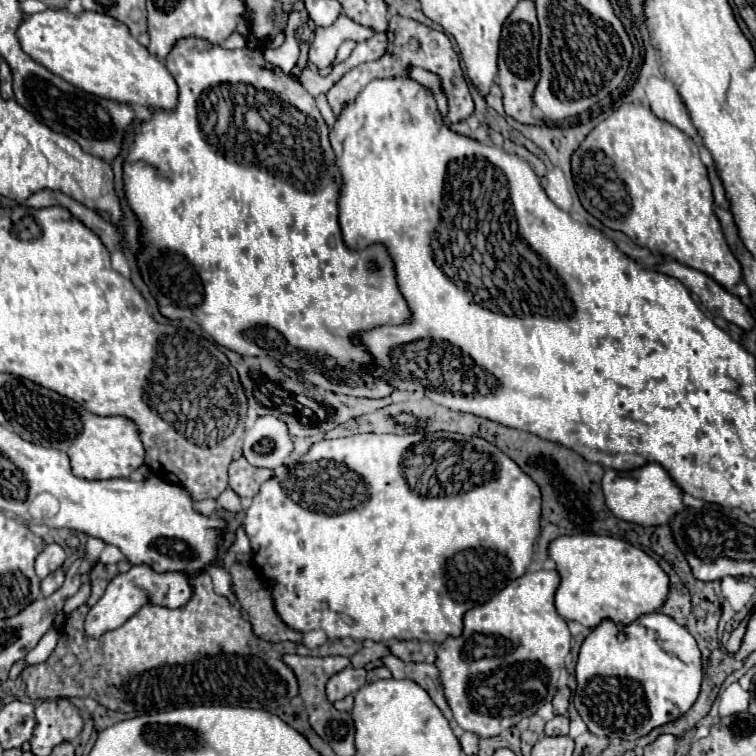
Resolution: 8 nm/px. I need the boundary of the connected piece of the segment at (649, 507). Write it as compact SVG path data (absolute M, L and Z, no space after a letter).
M644 464L642 468L630 470L630 472L618 472L618 470L606 470L602 478L602 490L604 490L604 500L606 506L612 510L614 516L634 522L640 526L656 526L656 524L668 524L672 514L676 510L684 508L682 502L682 490L672 482L668 472L656 464Z

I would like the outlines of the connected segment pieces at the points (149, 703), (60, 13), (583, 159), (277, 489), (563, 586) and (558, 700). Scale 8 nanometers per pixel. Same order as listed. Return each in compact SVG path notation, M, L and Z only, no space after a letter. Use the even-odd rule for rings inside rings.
M100 562L90 572L92 580L92 596L78 610L70 614L66 624L60 630L58 646L48 656L46 662L36 666L26 666L22 672L22 680L28 686L28 696L32 700L56 700L56 698L94 698L98 704L116 710L116 712L136 712L136 714L156 714L172 708L184 706L242 706L242 708L260 708L260 710L276 710L280 706L290 704L294 696L298 696L298 682L292 670L282 662L284 654L310 654L312 650L296 644L296 642L264 642L254 636L248 620L242 618L240 610L236 610L224 596L218 596L212 588L212 580L208 572L200 572L196 576L188 576L188 582L194 590L192 598L186 606L180 608L164 608L152 602L146 602L140 612L136 612L126 624L120 628L106 632L96 640L84 634L82 622L88 614L88 608L100 600ZM66 652L78 656L78 664L66 668L60 660Z
M48 8L24 16L16 36L22 50L34 62L88 94L162 110L176 106L176 82L172 74L168 74L164 64L138 44L138 40L128 34L128 28L112 16L90 10L72 14L68 10Z
M620 104L618 110L602 120L574 150L572 174L576 178L578 198L582 206L604 226L620 230L632 242L672 256L678 262L712 276L726 290L730 290L742 278L742 268L730 252L720 230L720 222L714 214L712 186L708 180L708 170L700 160L698 146L688 134L652 114L648 106Z
M432 432L432 434L356 434L356 436L346 436L346 438L336 438L336 440L320 440L316 444L310 446L310 450L300 456L300 460L292 466L288 466L288 472L284 478L276 478L272 476L270 480L266 480L260 488L260 492L252 498L252 504L248 506L246 510L246 516L242 520L242 526L244 526L244 532L246 536L250 538L250 548L252 548L252 564L254 564L254 570L260 572L260 576L268 582L274 582L274 586L270 586L270 592L272 592L272 600L274 600L274 610L278 614L278 618L292 630L296 632L310 632L310 630L316 630L316 628L322 628L326 632L326 636L330 640L344 640L344 638L352 638L352 640L374 640L374 642L388 642L392 638L396 640L420 640L420 642L432 642L432 644L440 644L444 642L444 638L448 636L460 636L462 634L462 616L466 610L470 610L472 606L480 606L484 602L488 602L488 598L492 598L492 594L496 594L496 590L502 590L504 586L508 586L508 582L520 578L528 564L532 562L532 554L534 554L534 542L540 534L540 488L536 486L536 482L532 482L532 478L528 478L520 466L516 466L516 462L512 462L502 450L498 450L496 446L492 446L490 442L486 442L484 438L476 438L476 436L460 436L460 434L454 434L454 432ZM348 616L352 618L352 626L348 626L342 618Z
M596 534L558 536L548 544L548 558L556 562L560 586L556 590L556 612L564 620L580 622L586 628L612 618L618 624L634 622L638 616L656 612L668 596L668 576L640 548L626 540Z
M560 686L558 692L552 698L554 704L554 714L566 714L568 712L568 704L570 704L570 690L568 686Z

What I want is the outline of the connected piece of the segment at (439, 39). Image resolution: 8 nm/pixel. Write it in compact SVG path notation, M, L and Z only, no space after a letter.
M392 16L390 18L390 26L388 26L388 50L386 54L378 60L378 62L366 62L360 64L356 68L352 68L348 74L342 76L340 82L336 82L330 92L326 94L330 108L334 110L334 114L340 114L340 108L344 102L350 102L372 78L388 78L388 76L404 76L404 70L410 66L420 66L426 68L430 72L436 72L442 78L442 86L444 92L448 94L448 102L450 102L450 110L448 110L448 118L446 122L460 122L466 120L472 112L474 112L474 102L468 90L468 84L464 80L462 68L460 68L460 60L452 48L450 38L440 32L440 30L432 30L412 18L404 18L404 16Z

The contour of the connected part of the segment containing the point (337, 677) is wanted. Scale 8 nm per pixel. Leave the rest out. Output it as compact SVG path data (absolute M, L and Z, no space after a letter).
M344 668L342 672L334 674L328 682L326 682L326 698L330 702L342 700L348 694L354 694L356 690L360 690L366 684L366 670L364 668Z

